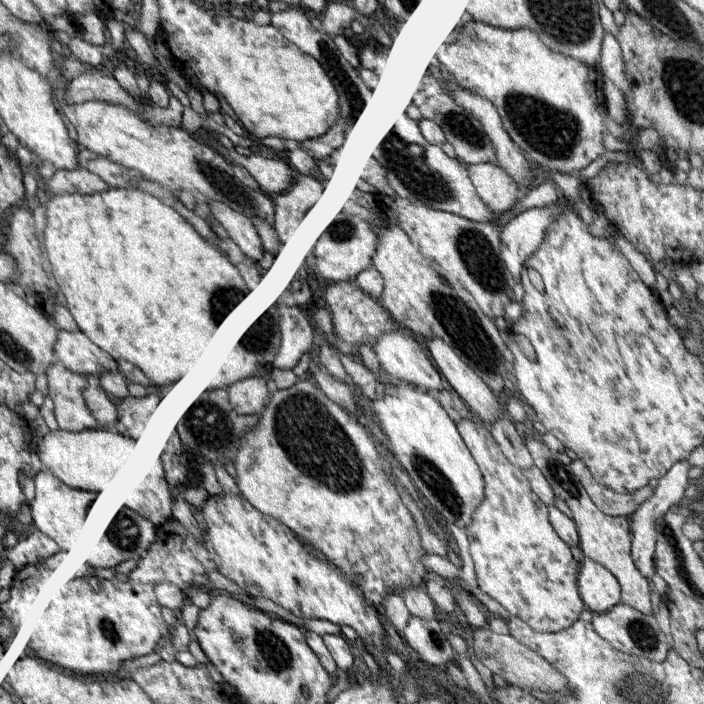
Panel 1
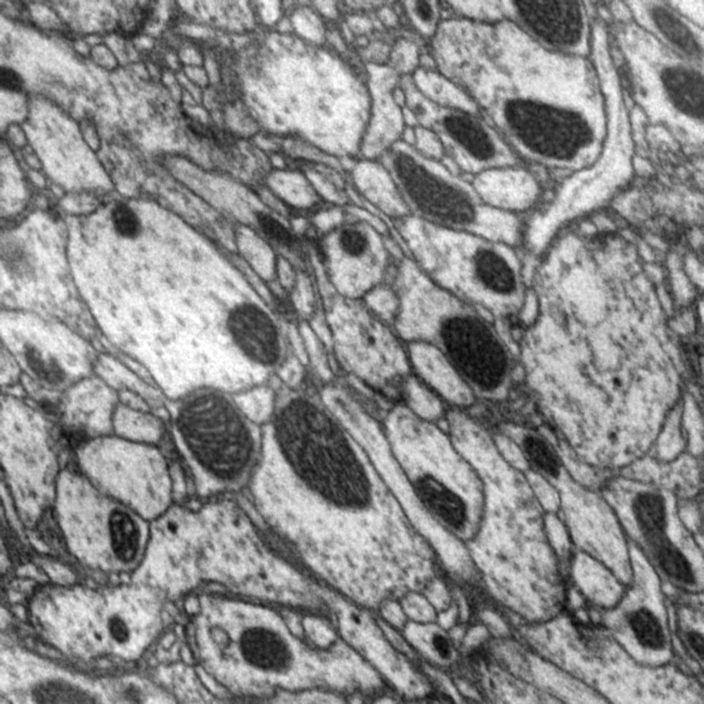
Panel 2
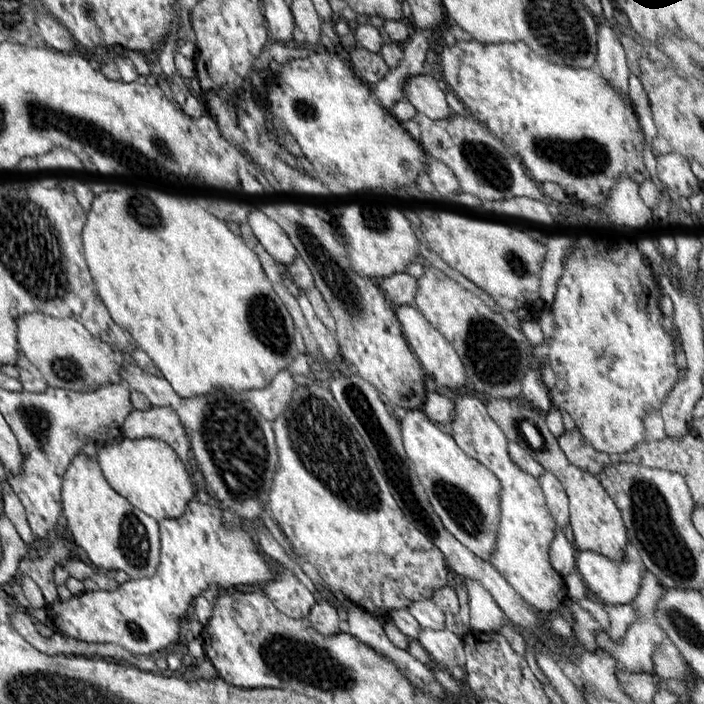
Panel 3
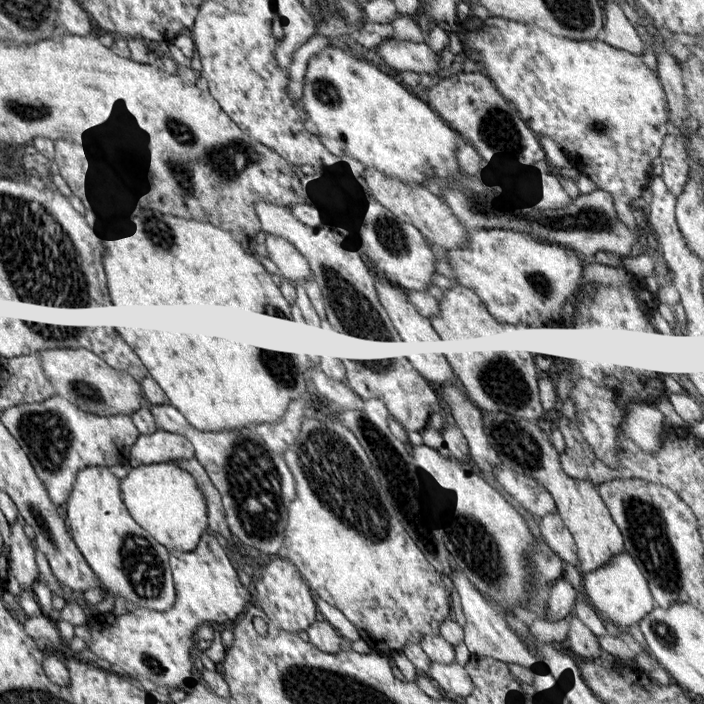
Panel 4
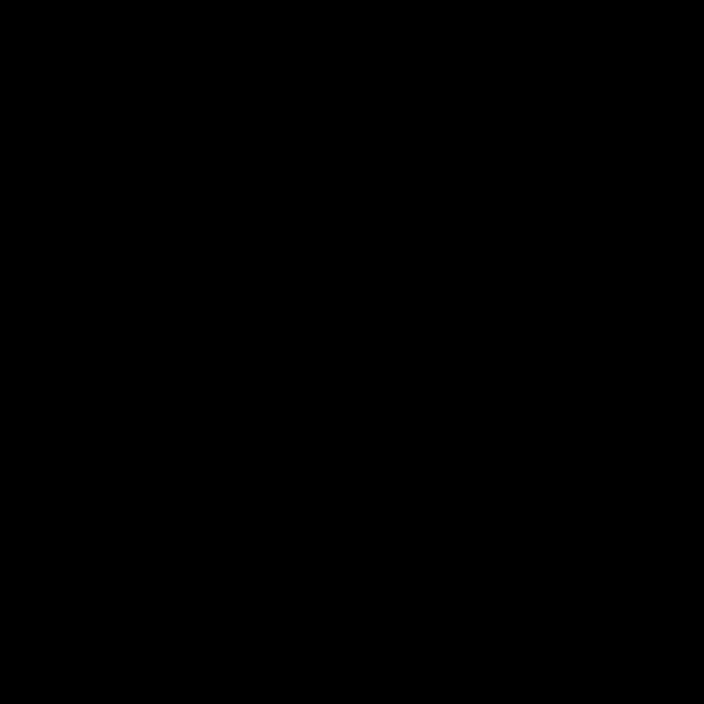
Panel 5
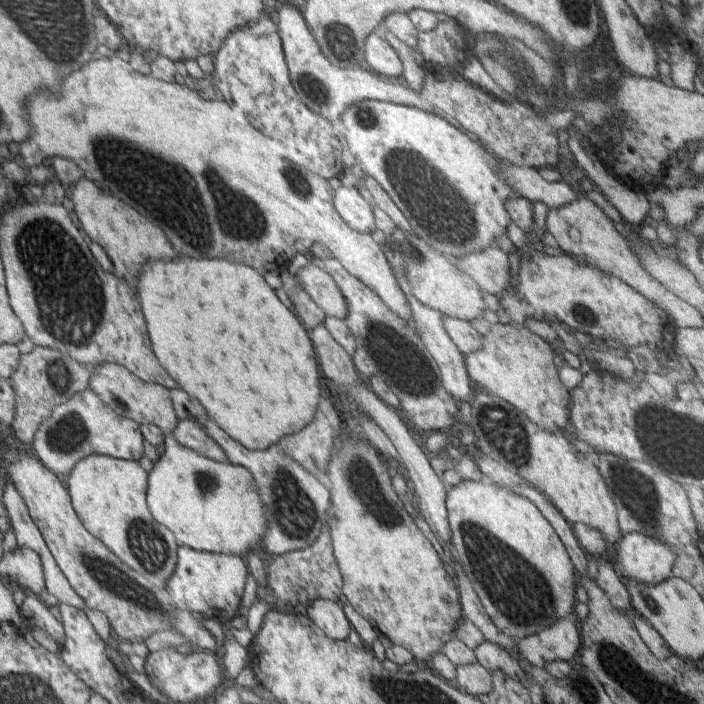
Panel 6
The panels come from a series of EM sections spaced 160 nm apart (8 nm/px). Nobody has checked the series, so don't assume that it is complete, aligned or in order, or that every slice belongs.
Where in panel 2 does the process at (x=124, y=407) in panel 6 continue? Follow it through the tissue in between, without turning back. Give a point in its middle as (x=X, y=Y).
(x=52, y=354)

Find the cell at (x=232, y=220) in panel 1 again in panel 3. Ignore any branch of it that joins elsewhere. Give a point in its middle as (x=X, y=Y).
(x=271, y=237)

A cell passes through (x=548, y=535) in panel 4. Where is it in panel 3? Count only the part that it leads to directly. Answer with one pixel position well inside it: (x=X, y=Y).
(x=554, y=491)

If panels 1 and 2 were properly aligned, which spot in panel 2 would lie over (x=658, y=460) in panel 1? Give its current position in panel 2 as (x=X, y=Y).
(x=634, y=427)

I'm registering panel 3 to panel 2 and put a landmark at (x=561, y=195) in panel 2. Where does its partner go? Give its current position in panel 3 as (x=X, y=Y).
(x=559, y=216)

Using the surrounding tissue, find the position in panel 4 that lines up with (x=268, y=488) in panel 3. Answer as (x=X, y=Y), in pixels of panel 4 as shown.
(x=266, y=509)

